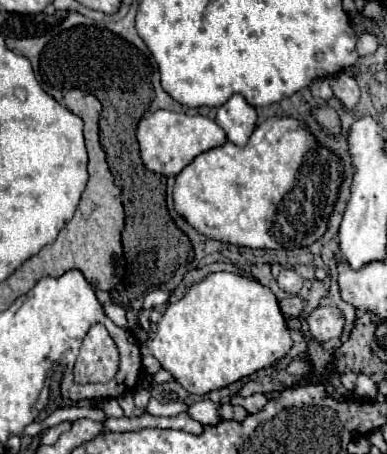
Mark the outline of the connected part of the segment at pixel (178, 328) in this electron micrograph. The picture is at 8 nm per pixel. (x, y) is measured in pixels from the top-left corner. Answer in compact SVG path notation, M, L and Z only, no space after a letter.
M215 272L199 284L191 286L181 300L167 306L161 322L157 324L155 336L141 346L141 352L143 356L155 356L159 364L167 372L171 372L171 376L187 392L203 396L211 390L223 388L231 382L241 380L243 376L249 376L261 368L275 364L289 352L291 346L293 340L281 314L281 308L267 286L233 272Z

